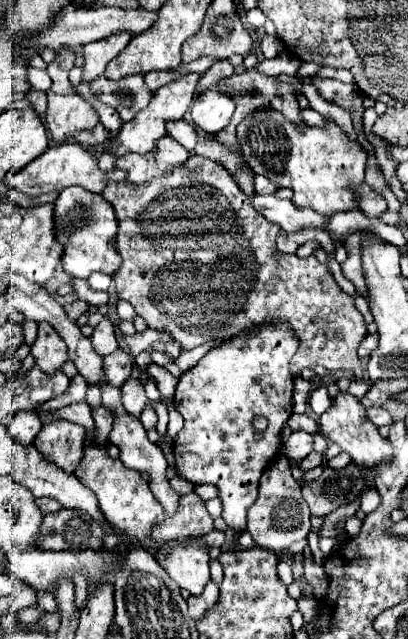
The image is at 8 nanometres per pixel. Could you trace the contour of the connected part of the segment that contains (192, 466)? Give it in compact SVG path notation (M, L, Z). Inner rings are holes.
M288 321L276 325L258 325L254 333L236 335L218 347L210 349L196 367L186 371L174 393L174 407L184 417L184 429L176 435L174 441L174 459L176 471L180 477L194 485L212 483L220 489L222 501L222 519L236 533L246 531L246 511L258 497L258 481L264 469L280 455L282 439L280 431L292 415L292 373L290 359L296 353L300 341L296 341L296 333ZM256 415L264 415L268 419L268 429L258 433L252 427L252 419Z

